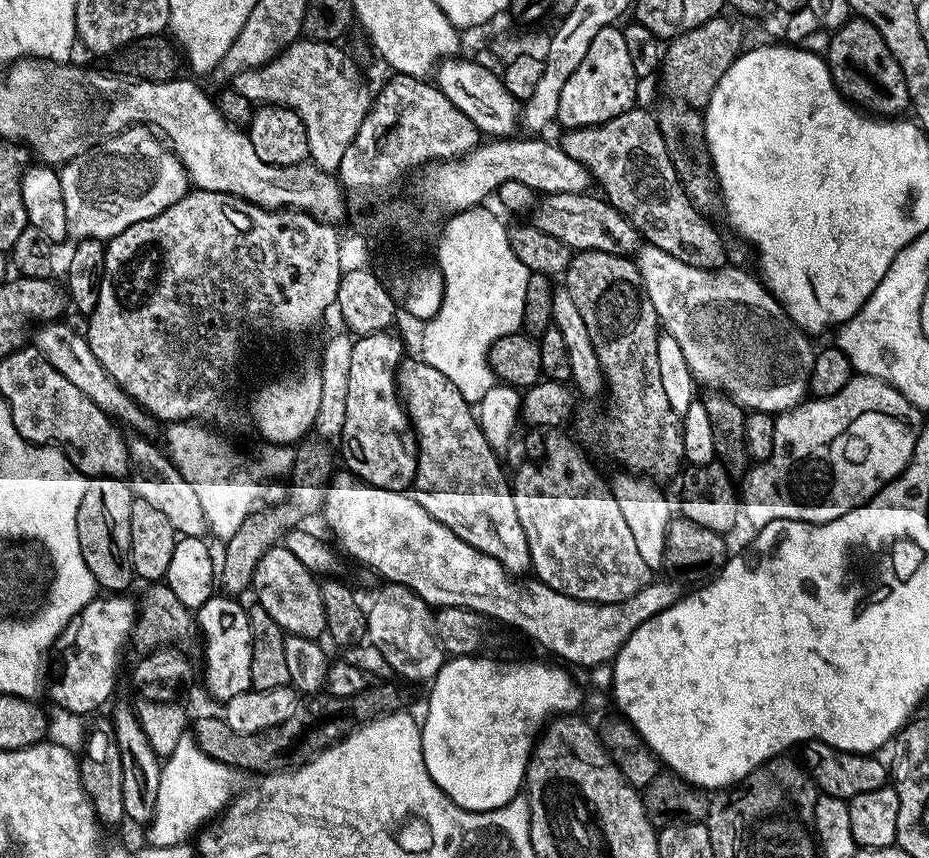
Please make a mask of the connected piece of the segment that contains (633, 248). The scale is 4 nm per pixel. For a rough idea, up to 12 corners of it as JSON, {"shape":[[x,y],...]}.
{"shape":[[550,192],[531,209],[573,253],[631,257],[640,231],[607,200]]}

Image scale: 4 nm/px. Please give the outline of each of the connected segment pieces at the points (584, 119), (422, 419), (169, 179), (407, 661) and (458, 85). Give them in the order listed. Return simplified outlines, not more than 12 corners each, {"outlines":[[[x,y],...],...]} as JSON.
{"outlines":[[[607,24],[566,78],[564,130],[637,103],[624,29]],[[422,358],[396,370],[414,495],[509,575],[532,569],[473,405]],[[153,129],[59,169],[69,237],[103,240],[190,191]],[[401,584],[366,608],[367,643],[404,680],[435,680],[433,609]],[[475,59],[440,61],[437,88],[492,138],[513,135],[522,108]]]}

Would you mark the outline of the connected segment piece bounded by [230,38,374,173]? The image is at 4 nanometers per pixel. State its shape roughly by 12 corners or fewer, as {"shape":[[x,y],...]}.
{"shape":[[301,38],[230,80],[339,169],[374,99],[336,42]]}

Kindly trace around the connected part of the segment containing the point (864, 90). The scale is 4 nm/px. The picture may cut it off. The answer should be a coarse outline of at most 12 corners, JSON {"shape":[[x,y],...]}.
{"shape":[[849,18],[826,51],[845,100],[909,111],[902,66],[874,25]]}

